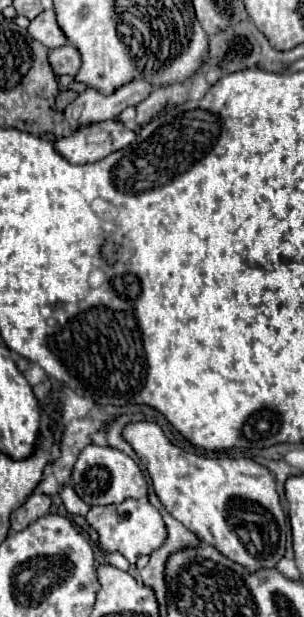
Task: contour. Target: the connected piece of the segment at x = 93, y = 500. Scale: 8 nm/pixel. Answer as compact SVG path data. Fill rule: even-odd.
M88 444L80 454L72 470L72 484L76 494L88 504L88 506L98 506L98 504L118 504L126 498L146 498L148 482L140 466L126 456L120 450L114 450L110 446L96 446Z

